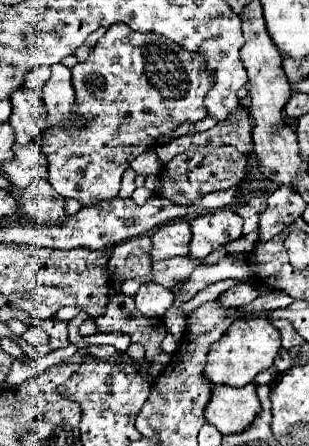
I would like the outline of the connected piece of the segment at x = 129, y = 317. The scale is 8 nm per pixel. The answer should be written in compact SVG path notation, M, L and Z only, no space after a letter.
M116 292L108 300L106 314L94 322L100 332L126 332L132 342L138 342L146 348L148 362L170 362L170 354L160 350L162 338L166 336L164 320L150 320L148 316L142 316L134 306L134 296L130 298L122 292Z

